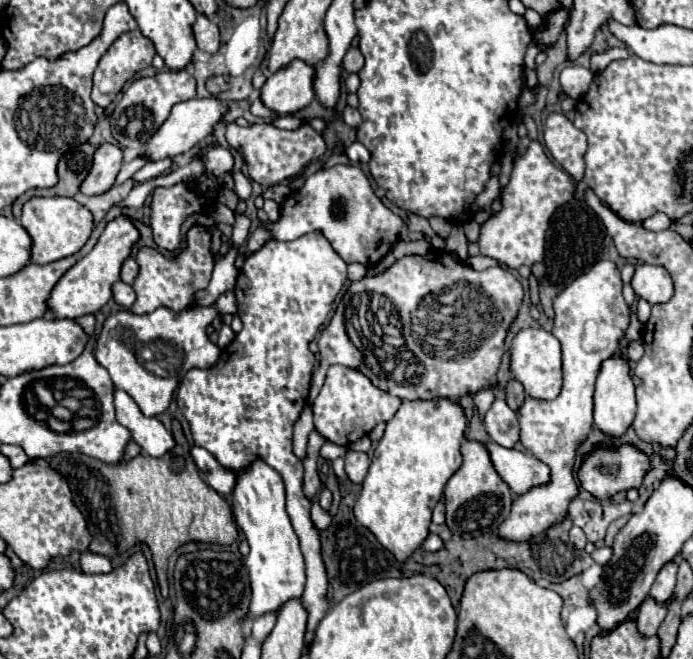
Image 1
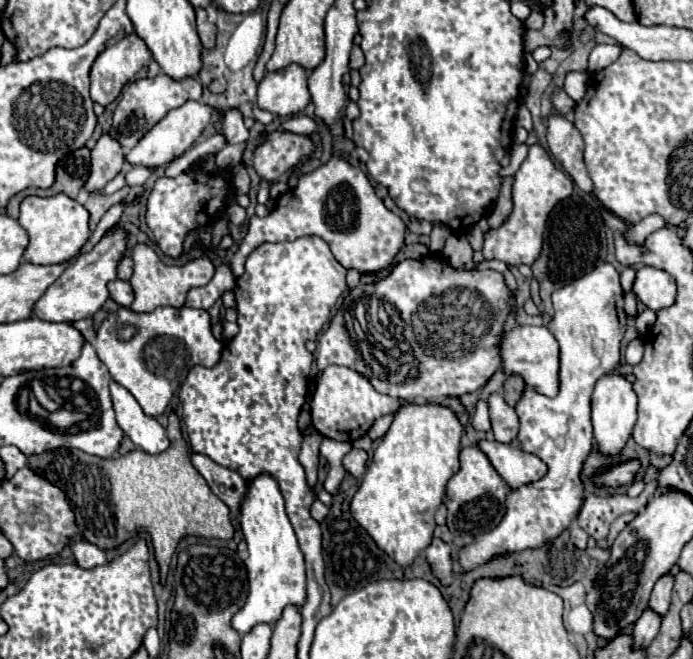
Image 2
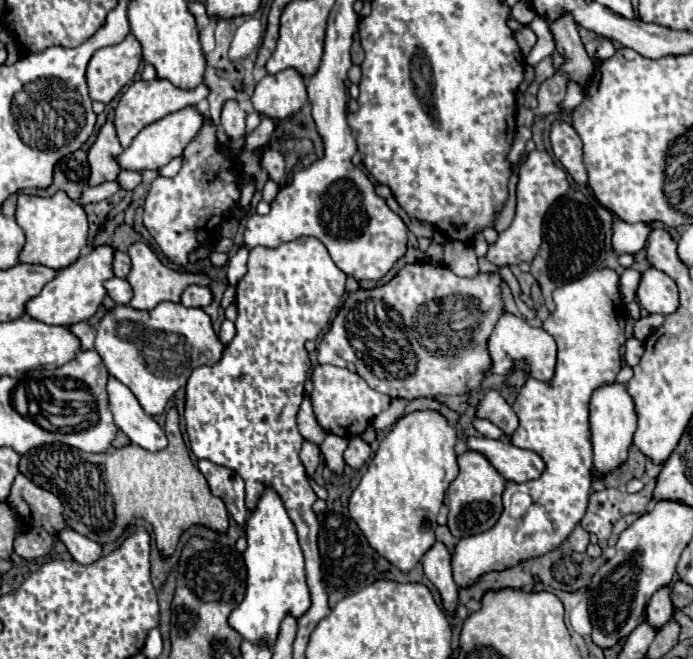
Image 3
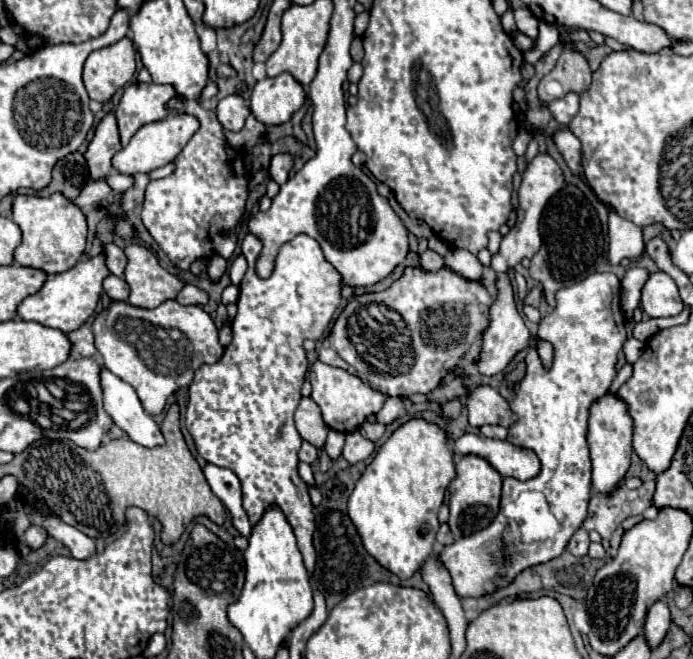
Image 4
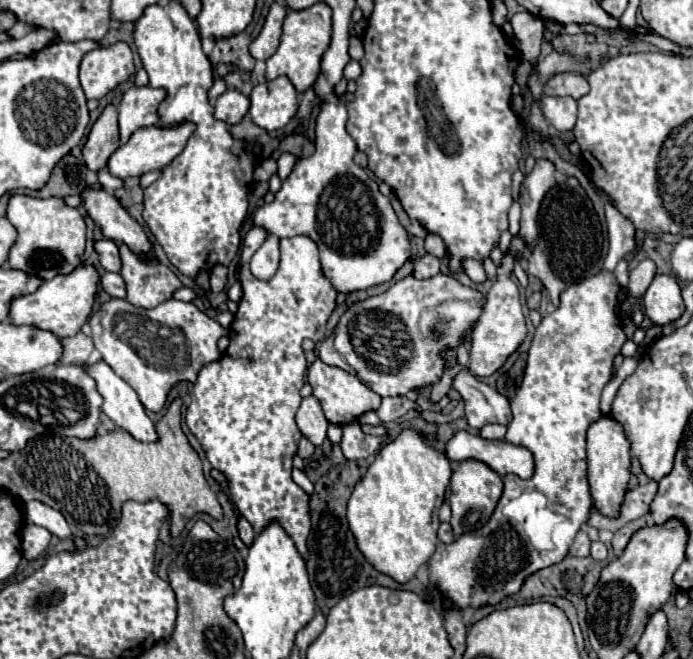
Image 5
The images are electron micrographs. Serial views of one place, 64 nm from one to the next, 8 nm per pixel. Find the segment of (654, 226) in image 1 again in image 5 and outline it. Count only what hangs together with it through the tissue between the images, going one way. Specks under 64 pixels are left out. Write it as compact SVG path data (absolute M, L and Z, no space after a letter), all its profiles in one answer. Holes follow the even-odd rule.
M606 202L604 204L604 210L606 210L606 222L608 222L610 250L606 254L606 260L602 264L602 270L612 272L616 268L618 260L624 258L624 254L628 254L630 250L636 248L636 242L634 242L634 226L632 226L632 222L626 216L622 216L612 206L612 202Z

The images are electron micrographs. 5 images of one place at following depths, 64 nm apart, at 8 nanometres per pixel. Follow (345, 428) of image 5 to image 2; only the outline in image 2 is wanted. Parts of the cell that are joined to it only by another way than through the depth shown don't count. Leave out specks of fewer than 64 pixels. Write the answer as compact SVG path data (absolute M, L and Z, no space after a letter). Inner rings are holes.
M352 448L346 456L344 456L344 468L354 476L354 478L360 478L366 470L366 460L368 460L368 454L366 450L360 450L360 448Z

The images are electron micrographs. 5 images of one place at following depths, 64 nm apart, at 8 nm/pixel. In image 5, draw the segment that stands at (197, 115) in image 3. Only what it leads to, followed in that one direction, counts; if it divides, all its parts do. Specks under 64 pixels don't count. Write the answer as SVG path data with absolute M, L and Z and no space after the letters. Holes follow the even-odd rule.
M184 122L184 124L168 128L168 130L164 130L160 126L140 128L130 136L130 140L126 144L118 146L118 150L108 158L106 168L112 176L122 178L122 180L128 176L142 176L150 170L160 170L166 164L170 164L184 150L184 144L188 142L192 132L194 132L194 124L190 124L190 122Z

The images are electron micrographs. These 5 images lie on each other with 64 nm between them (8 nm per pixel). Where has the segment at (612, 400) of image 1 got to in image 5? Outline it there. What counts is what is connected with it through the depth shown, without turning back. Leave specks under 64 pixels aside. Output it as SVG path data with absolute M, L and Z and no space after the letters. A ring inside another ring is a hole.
M600 418L588 430L588 482L594 508L600 508L604 516L616 516L630 480L630 444L624 436L624 428L614 418Z

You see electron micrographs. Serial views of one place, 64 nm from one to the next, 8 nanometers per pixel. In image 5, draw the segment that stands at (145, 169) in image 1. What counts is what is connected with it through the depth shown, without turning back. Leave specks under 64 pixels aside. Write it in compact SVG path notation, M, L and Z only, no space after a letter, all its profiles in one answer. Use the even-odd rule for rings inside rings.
M102 168L100 172L96 172L96 178L98 178L98 182L102 184L102 188L108 190L108 192L114 192L116 188L122 186L122 180L120 180L120 178L114 178L106 168Z

